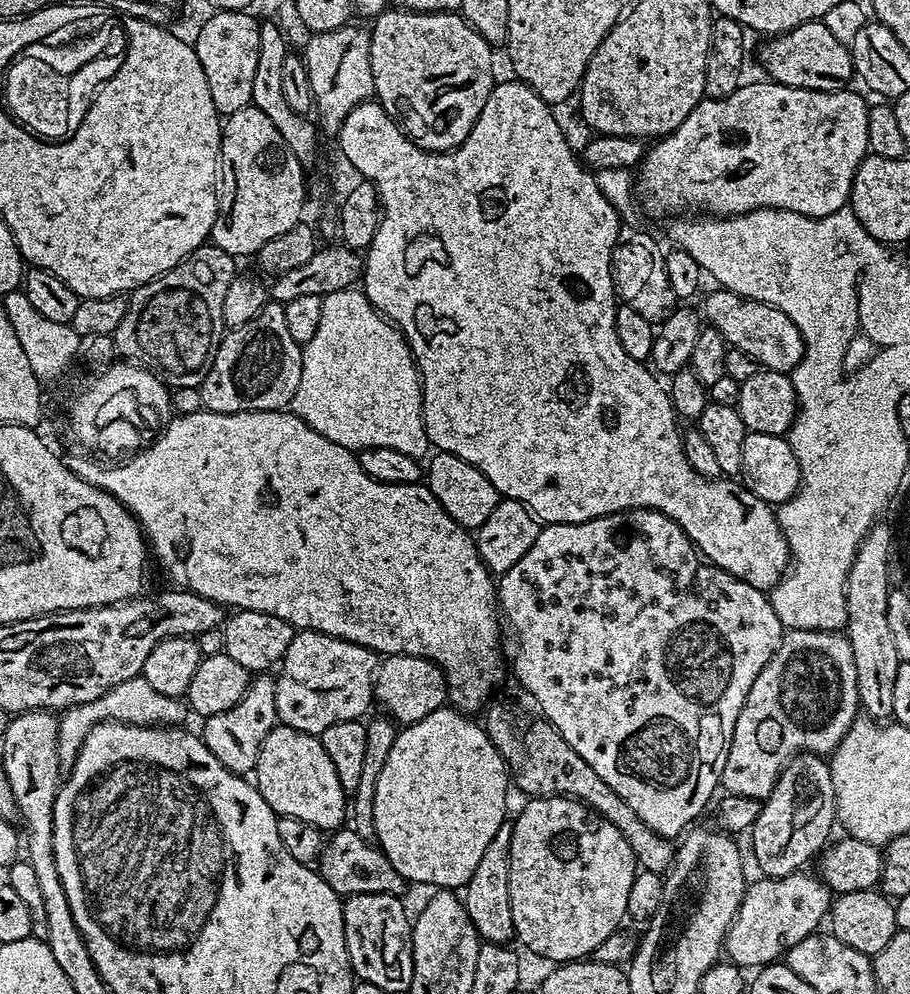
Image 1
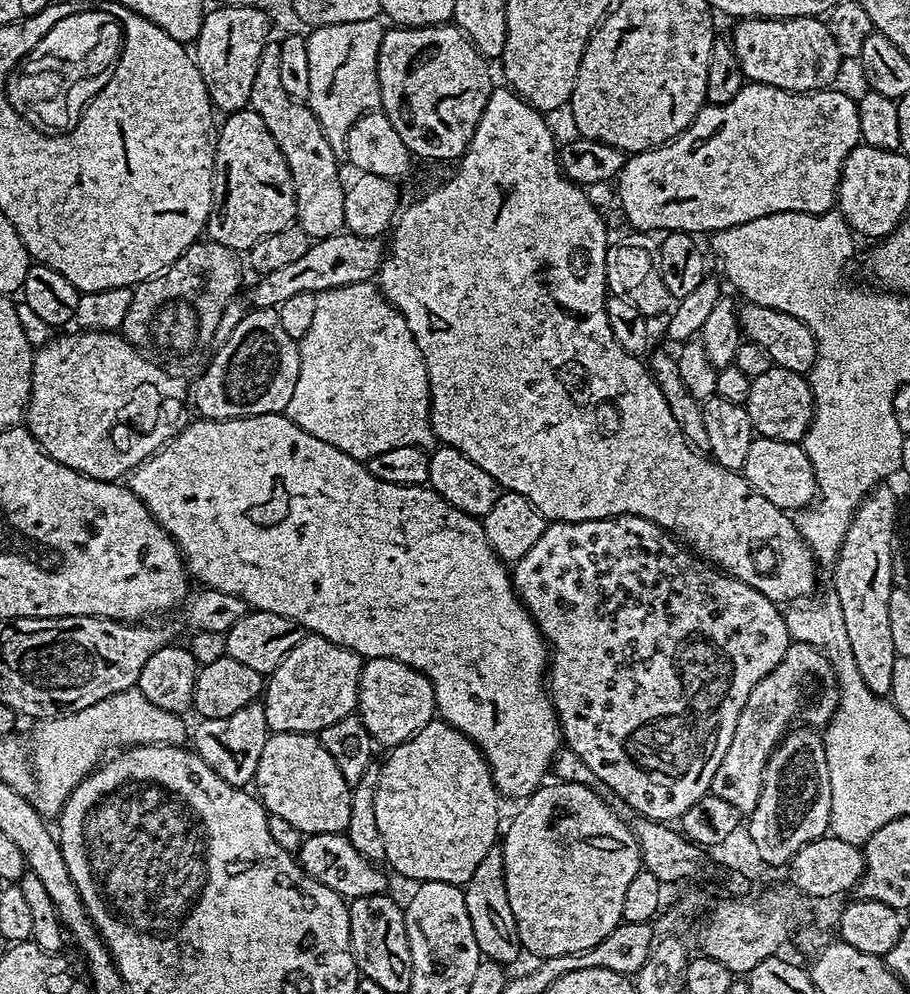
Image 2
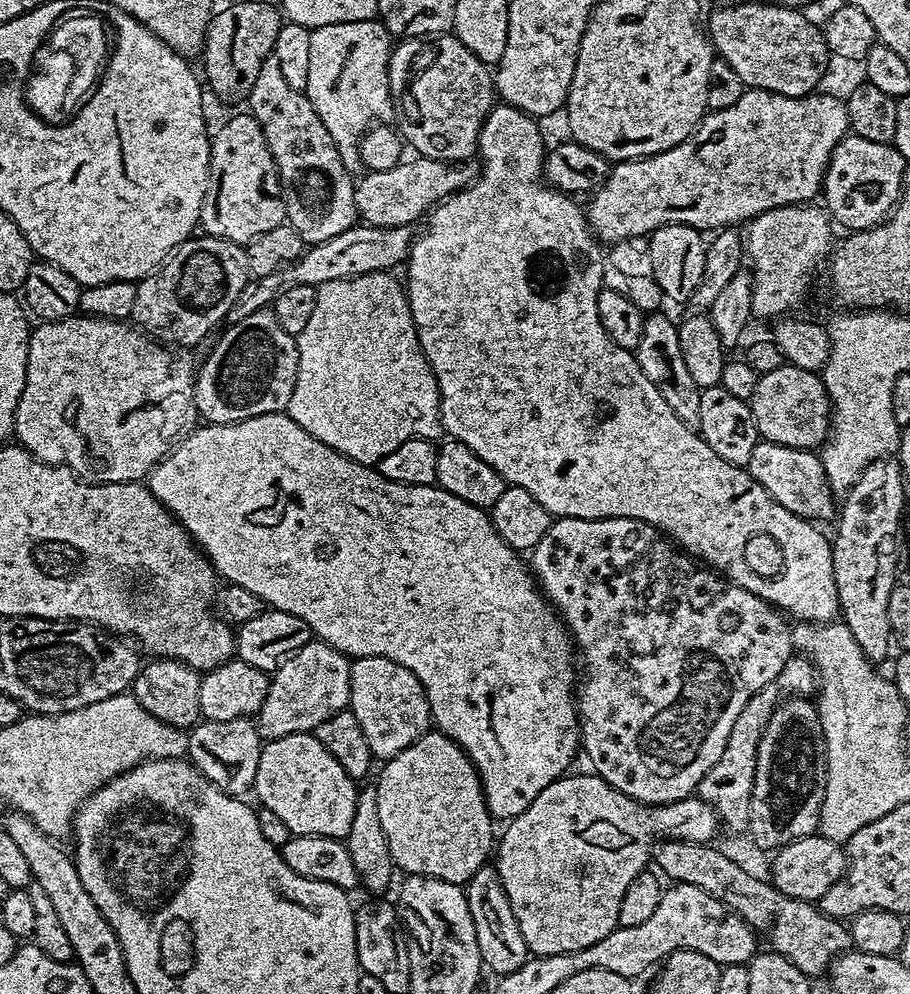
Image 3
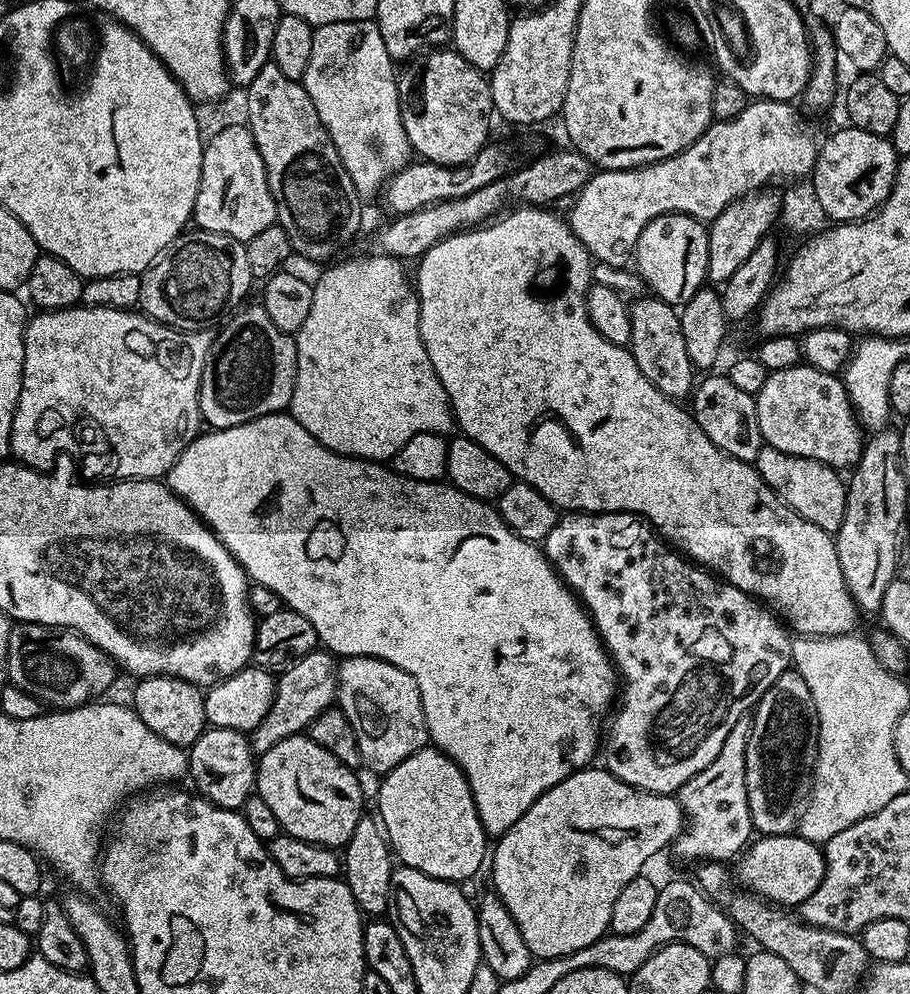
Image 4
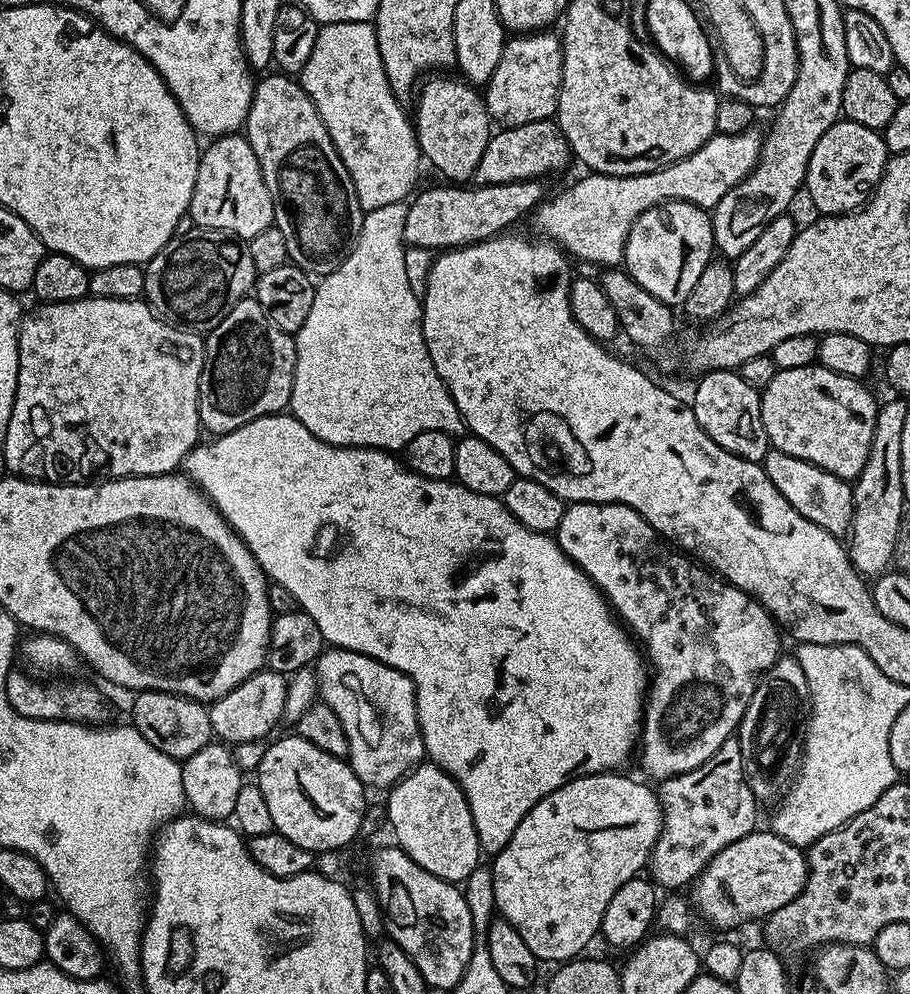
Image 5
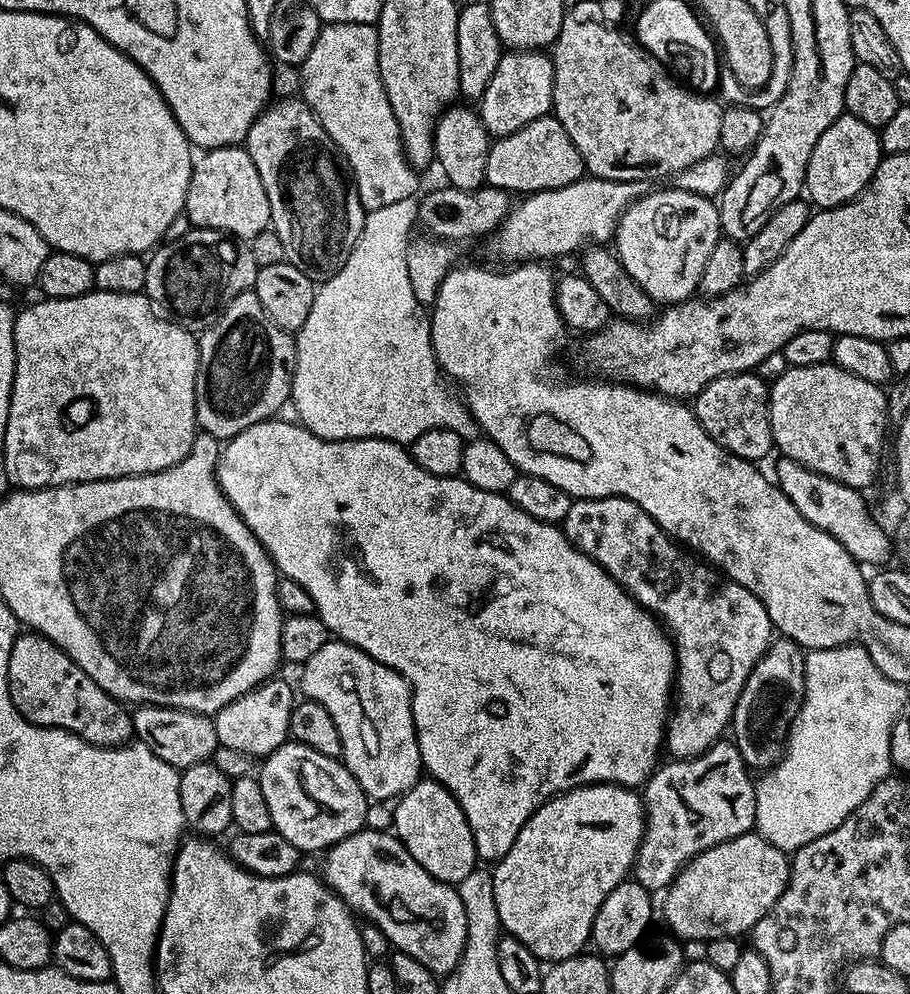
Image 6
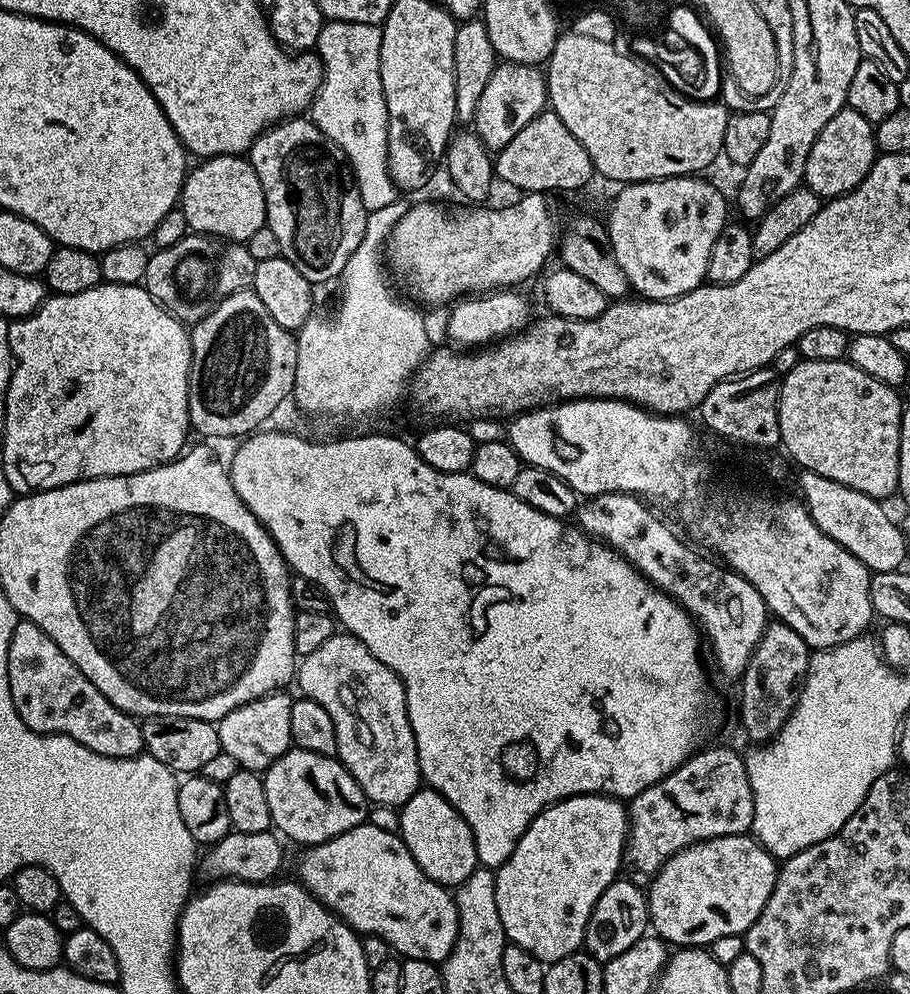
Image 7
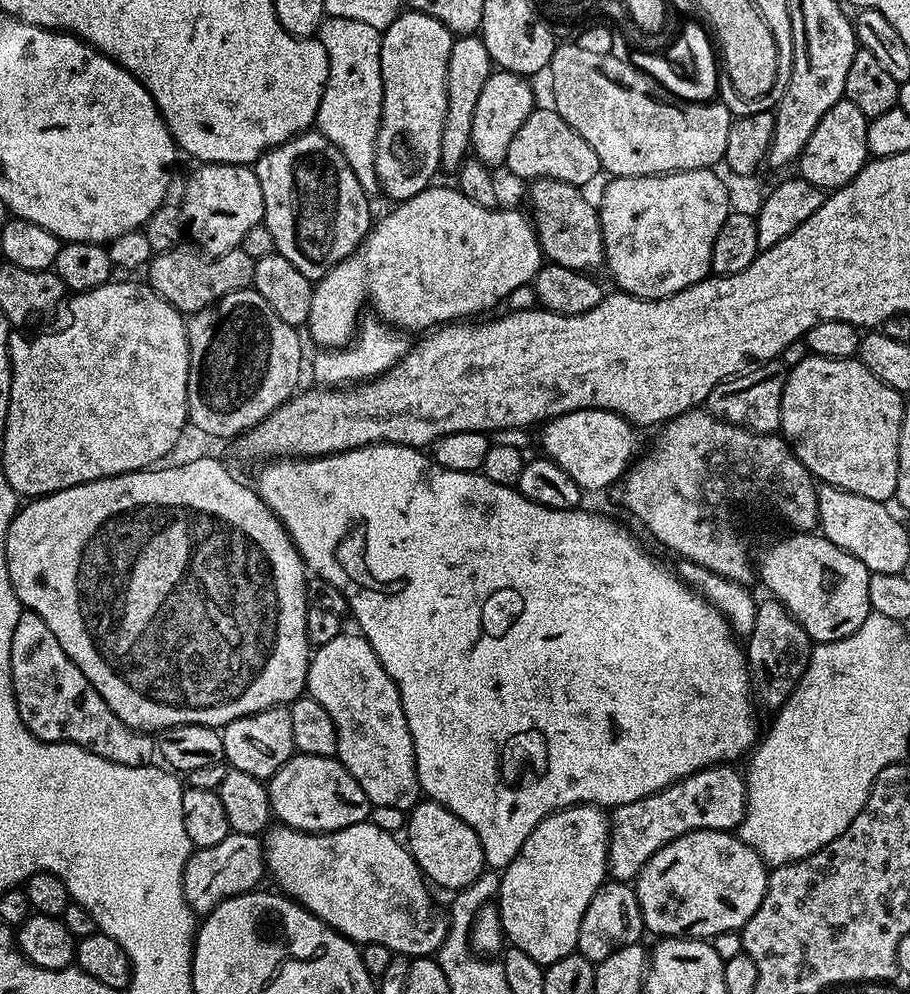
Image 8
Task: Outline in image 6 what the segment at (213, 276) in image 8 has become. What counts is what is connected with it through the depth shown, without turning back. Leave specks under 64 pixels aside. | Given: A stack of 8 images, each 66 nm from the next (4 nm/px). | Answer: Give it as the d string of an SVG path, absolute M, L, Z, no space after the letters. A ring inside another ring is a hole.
M194 228L183 234L177 241L164 242L147 257L148 269L144 292L151 298L153 305L159 306L177 324L188 329L193 334L199 334L208 328L222 315L224 308L239 292L247 292L256 283L257 267L251 256L247 243L241 242L235 236L219 232L213 228Z

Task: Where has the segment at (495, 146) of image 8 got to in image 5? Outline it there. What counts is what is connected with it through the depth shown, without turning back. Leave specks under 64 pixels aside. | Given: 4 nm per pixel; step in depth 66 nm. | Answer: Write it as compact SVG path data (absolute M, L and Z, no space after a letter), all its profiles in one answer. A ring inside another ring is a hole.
M543 30L516 34L505 43L498 70L494 70L483 93L489 117L497 125L517 128L526 122L550 120L555 117L562 82L564 46L561 37L552 32L554 31Z

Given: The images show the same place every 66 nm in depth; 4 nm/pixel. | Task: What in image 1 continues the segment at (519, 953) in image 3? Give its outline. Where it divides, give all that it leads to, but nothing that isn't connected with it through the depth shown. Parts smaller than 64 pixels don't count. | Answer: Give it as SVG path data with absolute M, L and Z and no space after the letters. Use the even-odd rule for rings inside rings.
M506 822L494 834L490 846L482 853L470 882L463 889L464 909L475 926L481 941L489 944L508 944L515 937L514 914L510 910L510 840L512 825Z

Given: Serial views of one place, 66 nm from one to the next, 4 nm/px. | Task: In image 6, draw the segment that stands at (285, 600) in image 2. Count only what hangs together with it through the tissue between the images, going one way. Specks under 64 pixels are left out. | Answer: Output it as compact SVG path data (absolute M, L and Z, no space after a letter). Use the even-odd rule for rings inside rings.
M273 418L258 422L227 441L223 445L220 461L216 464L216 480L220 483L220 488L226 494L228 501L234 506L236 513L246 522L246 526L250 526L254 538L258 538L258 542L262 542L262 546L268 552L268 557L276 565L277 573L280 576L294 578L294 582L298 582L298 586L302 586L302 590L306 590L310 594L310 598L314 598L315 615L319 616L321 622L328 627L329 633L333 637L345 640L348 644L356 645L357 648L361 648L363 652L370 654L378 662L390 666L408 680L408 685L412 687L412 717L416 727L423 771L431 779L446 786L446 790L450 790L450 794L454 794L458 806L462 806L462 814L466 814L466 822L470 822L470 830L474 834L474 842L476 843L476 854L481 861L501 860L510 851L510 846L514 846L514 838L518 838L518 830L522 830L522 826L526 826L528 819L546 801L554 796L559 796L562 792L568 792L571 788L581 788L583 784L623 784L624 787L633 790L647 784L648 777L658 767L656 755L662 752L666 721L670 715L670 701L674 696L674 677L676 675L676 649L673 648L663 623L657 617L653 616L647 608L641 608L609 572L602 566L598 566L598 562L594 562L585 552L573 546L566 538L563 527L530 518L530 514L526 514L526 510L514 506L514 502L508 499L507 495L478 490L478 486L474 486L460 476L430 474L426 470L422 470L422 466L418 466L418 462L414 462L411 451L403 444L395 444L389 440L323 440L299 422L291 424L288 420L280 419Z

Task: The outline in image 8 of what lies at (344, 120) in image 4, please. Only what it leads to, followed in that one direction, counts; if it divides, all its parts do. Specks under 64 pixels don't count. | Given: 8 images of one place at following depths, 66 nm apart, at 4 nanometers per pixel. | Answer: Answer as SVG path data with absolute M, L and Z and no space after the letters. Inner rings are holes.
M325 17L318 33L327 52L328 86L319 103L317 129L338 148L365 192L379 189L376 172L376 140L382 104L381 31L354 19Z

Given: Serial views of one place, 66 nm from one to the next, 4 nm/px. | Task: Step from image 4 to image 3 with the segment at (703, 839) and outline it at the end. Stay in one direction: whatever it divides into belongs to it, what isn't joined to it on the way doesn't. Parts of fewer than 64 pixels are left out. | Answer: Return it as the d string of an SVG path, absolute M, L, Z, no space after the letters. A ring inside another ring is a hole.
M803 654L793 655L786 662L784 673L777 678L775 684L767 684L761 692L754 694L754 698L750 698L750 702L746 702L746 706L742 706L742 714L738 714L738 722L734 722L734 730L726 742L726 750L722 750L722 758L714 762L714 766L702 778L698 789L700 799L705 800L716 811L719 823L736 832L743 833L748 826L758 742L770 722L772 712L782 699L780 688L784 694L811 697L818 688L818 673L812 661Z

